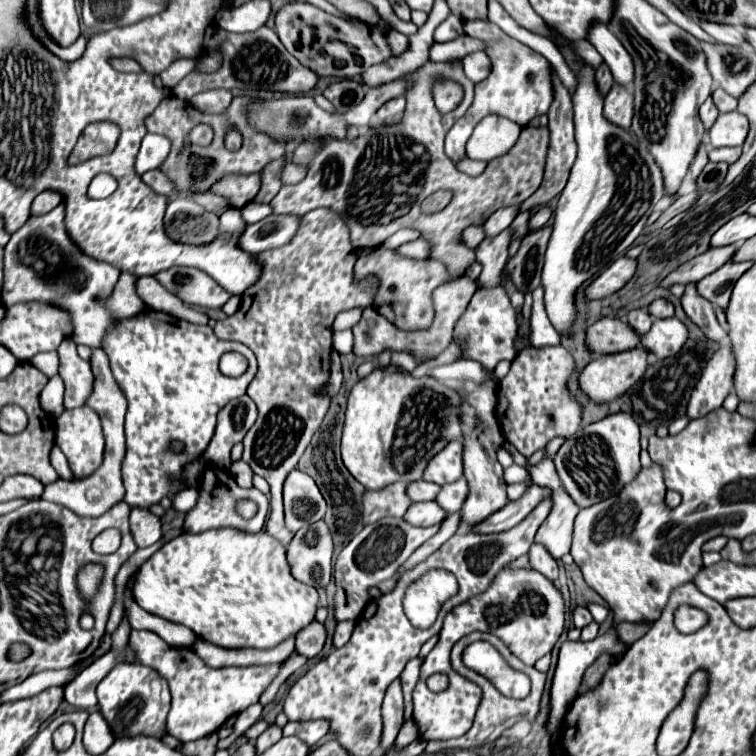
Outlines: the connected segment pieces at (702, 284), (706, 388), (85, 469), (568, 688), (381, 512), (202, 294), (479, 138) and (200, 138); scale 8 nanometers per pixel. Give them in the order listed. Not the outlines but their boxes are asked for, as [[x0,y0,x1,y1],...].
[[696,262,750,308],[688,340,736,420],[56,406,104,480],[544,628,630,734],[364,482,410,524],[156,268,230,308],[466,116,522,162],[190,124,212,146]]

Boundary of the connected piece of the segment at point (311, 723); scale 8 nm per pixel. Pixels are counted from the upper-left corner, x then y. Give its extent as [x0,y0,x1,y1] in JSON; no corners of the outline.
[284,720,328,746]

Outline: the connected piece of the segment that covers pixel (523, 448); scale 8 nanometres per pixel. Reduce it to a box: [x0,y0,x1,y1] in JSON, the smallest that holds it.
[498,346,580,458]

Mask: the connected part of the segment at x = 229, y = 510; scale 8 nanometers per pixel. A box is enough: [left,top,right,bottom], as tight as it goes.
[184,468,268,534]

